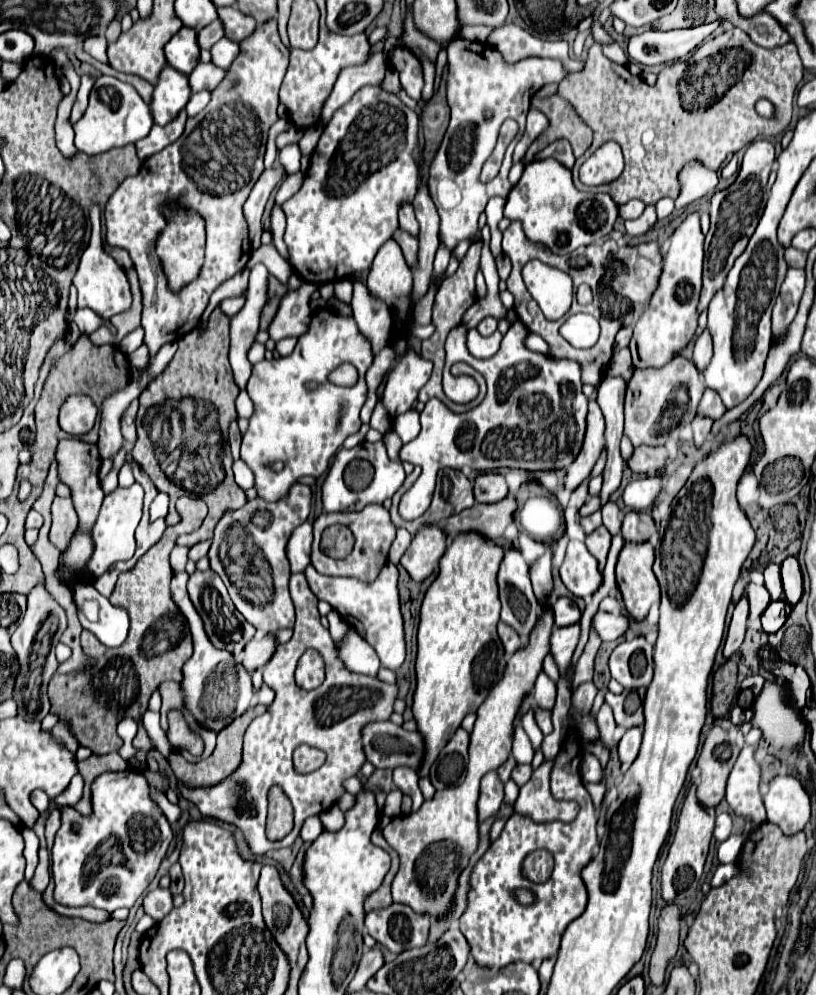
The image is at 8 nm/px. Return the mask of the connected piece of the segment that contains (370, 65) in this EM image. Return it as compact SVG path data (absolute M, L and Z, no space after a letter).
M382 51L372 55L364 65L346 67L340 73L330 97L326 99L326 103L322 107L320 123L326 125L332 119L332 113L338 107L342 107L360 87L364 87L364 85L380 85L384 81L384 75L386 75L386 65L384 65L384 59L382 59Z

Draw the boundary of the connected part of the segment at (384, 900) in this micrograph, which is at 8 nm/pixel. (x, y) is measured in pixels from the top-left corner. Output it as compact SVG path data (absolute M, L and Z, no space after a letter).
M392 851L390 857L392 857L392 867L390 867L390 871L388 871L388 875L386 875L382 887L380 887L374 895L370 895L370 899L366 899L366 903L364 903L364 913L370 913L370 911L374 911L374 909L384 909L384 907L388 907L388 905L394 903L394 901L392 901L392 895L390 895L390 885L392 885L392 879L394 879L396 871L398 871L398 863L400 863L400 861L398 861L398 853L396 853L396 851Z

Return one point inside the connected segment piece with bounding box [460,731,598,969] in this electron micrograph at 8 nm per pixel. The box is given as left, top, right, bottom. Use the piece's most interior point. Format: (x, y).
(500, 931)

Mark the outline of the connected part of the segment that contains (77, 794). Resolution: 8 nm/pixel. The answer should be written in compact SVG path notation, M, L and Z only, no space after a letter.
M74 775L70 785L66 787L66 791L62 791L62 795L58 795L58 805L74 807L82 799L82 791L84 791L84 781L80 775Z

